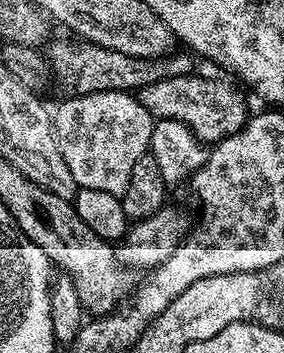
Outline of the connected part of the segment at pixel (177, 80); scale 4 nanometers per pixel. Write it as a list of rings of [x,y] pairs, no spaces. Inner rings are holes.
[[[193,73],[182,77],[166,77],[166,81],[154,81],[154,85],[146,85],[138,92],[138,98],[142,109],[146,109],[153,120],[182,121],[182,125],[186,125],[205,144],[214,145],[214,137],[222,140],[219,129],[228,135],[236,132],[232,128],[232,111],[242,111],[240,99],[244,93],[231,85],[228,81],[218,85],[218,77],[202,81],[202,73]]]

